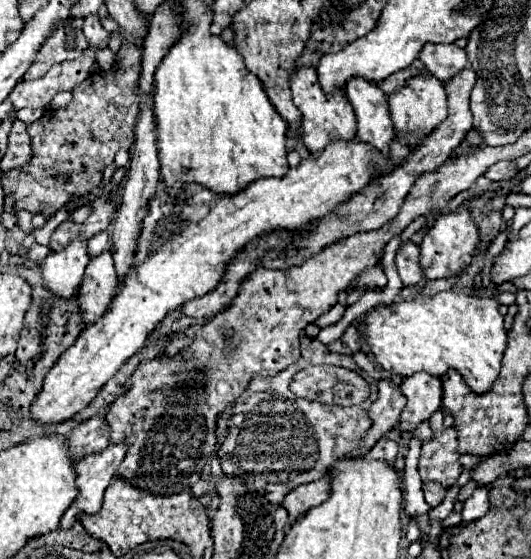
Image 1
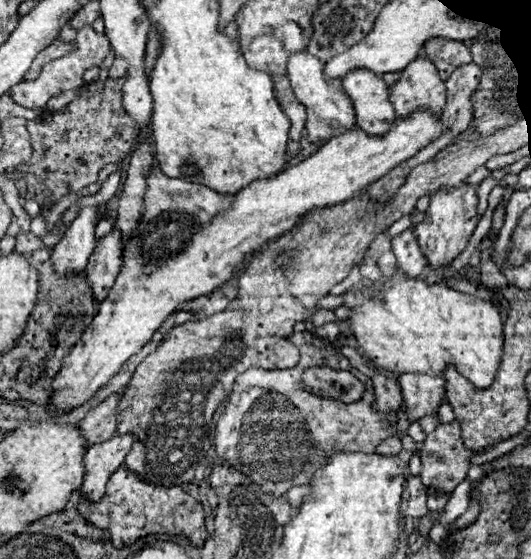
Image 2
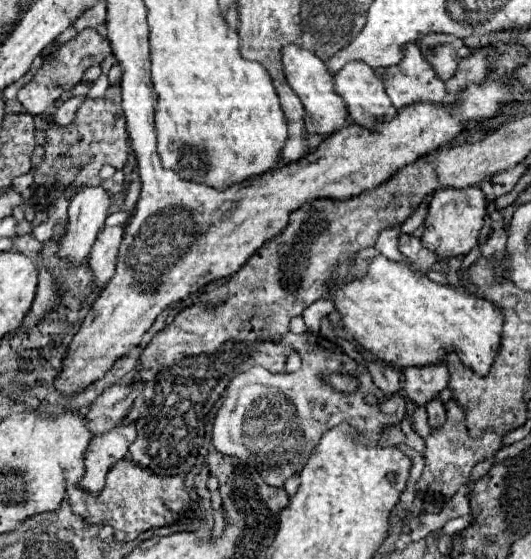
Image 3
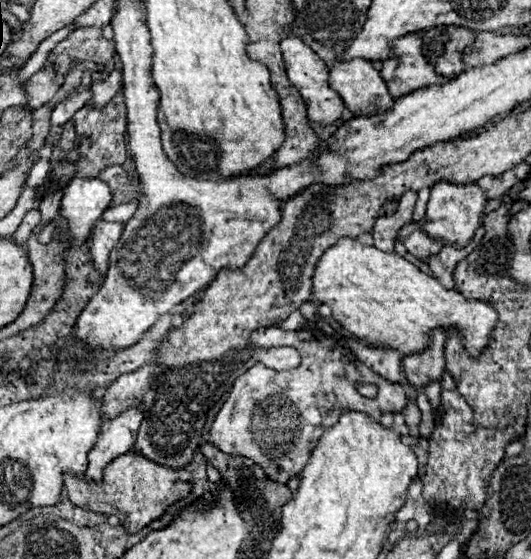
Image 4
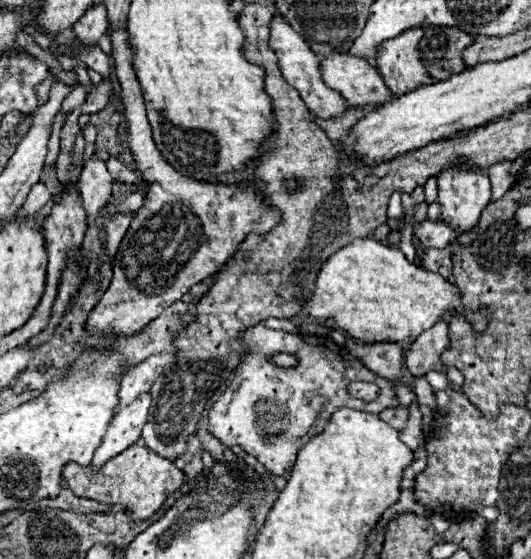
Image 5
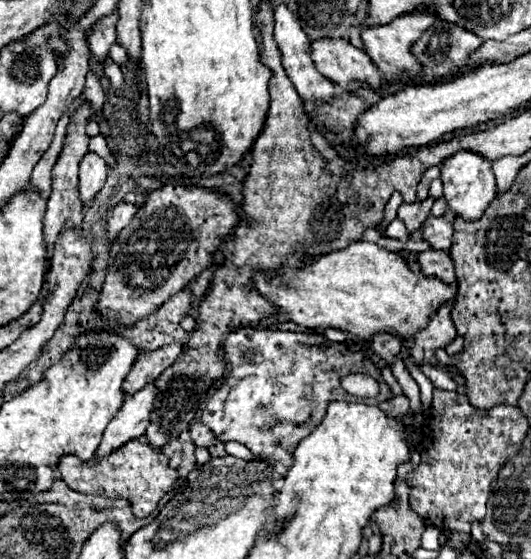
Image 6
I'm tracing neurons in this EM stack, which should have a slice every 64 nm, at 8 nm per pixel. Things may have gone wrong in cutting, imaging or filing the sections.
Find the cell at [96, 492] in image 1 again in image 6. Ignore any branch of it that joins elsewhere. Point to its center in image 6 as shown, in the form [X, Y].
[133, 421]

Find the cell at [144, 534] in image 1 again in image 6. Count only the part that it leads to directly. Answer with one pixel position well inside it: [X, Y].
[136, 473]

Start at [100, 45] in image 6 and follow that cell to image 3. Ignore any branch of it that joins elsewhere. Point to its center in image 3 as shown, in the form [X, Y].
[97, 15]

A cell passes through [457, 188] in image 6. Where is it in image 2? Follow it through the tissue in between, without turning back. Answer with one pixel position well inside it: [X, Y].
[452, 217]

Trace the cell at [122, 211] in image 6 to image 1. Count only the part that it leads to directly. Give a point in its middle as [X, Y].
[95, 294]

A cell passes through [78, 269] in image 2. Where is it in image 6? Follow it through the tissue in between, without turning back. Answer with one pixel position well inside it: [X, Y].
[93, 173]

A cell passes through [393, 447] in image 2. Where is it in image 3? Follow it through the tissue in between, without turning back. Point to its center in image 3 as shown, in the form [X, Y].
[393, 437]

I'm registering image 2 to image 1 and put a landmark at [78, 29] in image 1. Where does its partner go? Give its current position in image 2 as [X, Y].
[75, 33]

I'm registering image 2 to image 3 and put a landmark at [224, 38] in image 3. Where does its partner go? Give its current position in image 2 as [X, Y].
[225, 42]

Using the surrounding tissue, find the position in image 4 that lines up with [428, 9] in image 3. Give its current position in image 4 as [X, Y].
[430, 4]

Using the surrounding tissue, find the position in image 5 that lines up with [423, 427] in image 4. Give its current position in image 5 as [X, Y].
[422, 428]

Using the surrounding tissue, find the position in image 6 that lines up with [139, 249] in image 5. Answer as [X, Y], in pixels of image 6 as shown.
[130, 249]

